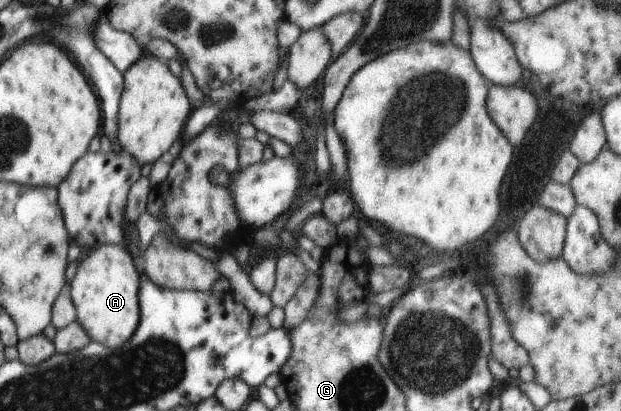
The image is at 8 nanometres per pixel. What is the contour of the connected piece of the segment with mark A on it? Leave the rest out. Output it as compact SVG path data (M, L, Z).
M103 244L78 259L69 293L75 306L77 321L92 341L116 348L131 339L140 318L140 283L139 272L123 244Z

